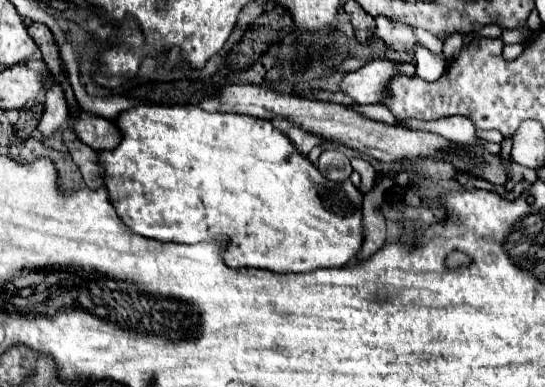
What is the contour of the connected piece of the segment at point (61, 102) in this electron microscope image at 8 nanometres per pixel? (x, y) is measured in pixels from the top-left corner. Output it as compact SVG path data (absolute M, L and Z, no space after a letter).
M55 83L47 95L45 95L45 113L39 123L39 133L49 137L53 131L65 127L67 121L67 103L65 103L65 93L59 83Z

